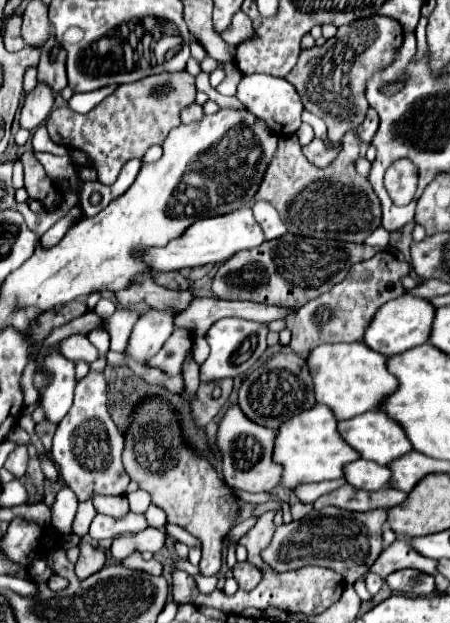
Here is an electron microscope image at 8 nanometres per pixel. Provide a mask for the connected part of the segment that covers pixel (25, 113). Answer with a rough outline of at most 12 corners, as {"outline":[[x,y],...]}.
{"outline":[[45,83],[25,95],[21,127],[39,127],[53,109],[53,89]]}

